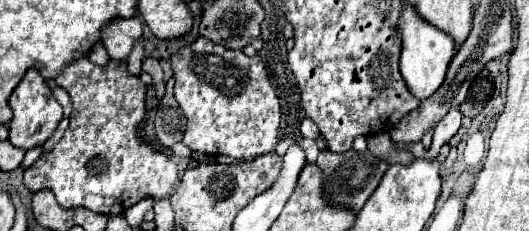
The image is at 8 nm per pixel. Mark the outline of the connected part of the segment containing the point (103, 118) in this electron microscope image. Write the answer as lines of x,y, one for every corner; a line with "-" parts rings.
79,57
63,69
55,83
69,93
73,113
55,149
25,169
25,187
31,193
49,189
63,209
85,207
103,215
123,215
145,197
173,193
179,181
177,165
167,153
143,139
147,87
127,71
125,63
109,61
109,65
99,67
87,57

